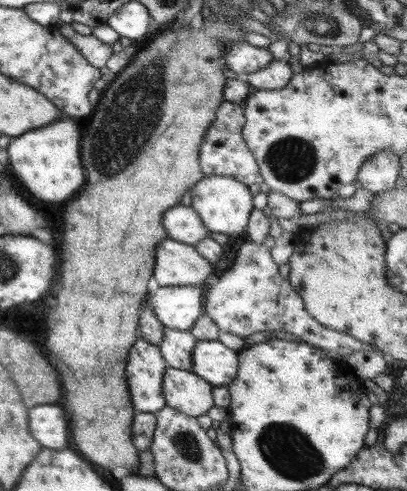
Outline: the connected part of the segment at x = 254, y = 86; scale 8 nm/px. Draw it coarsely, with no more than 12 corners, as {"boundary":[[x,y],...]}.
{"boundary":[[271,61],[246,74],[251,90],[276,90],[292,78],[291,65]]}

